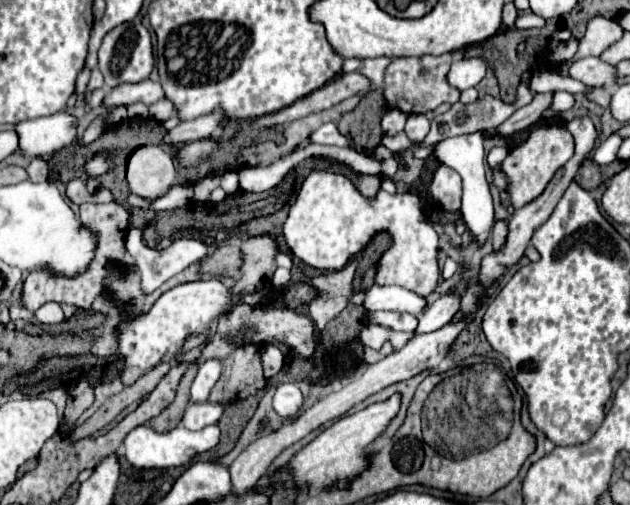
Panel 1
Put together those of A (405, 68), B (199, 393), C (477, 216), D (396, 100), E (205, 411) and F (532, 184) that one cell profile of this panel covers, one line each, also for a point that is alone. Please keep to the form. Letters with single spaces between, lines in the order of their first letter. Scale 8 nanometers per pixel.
A D
B
C
E
F

